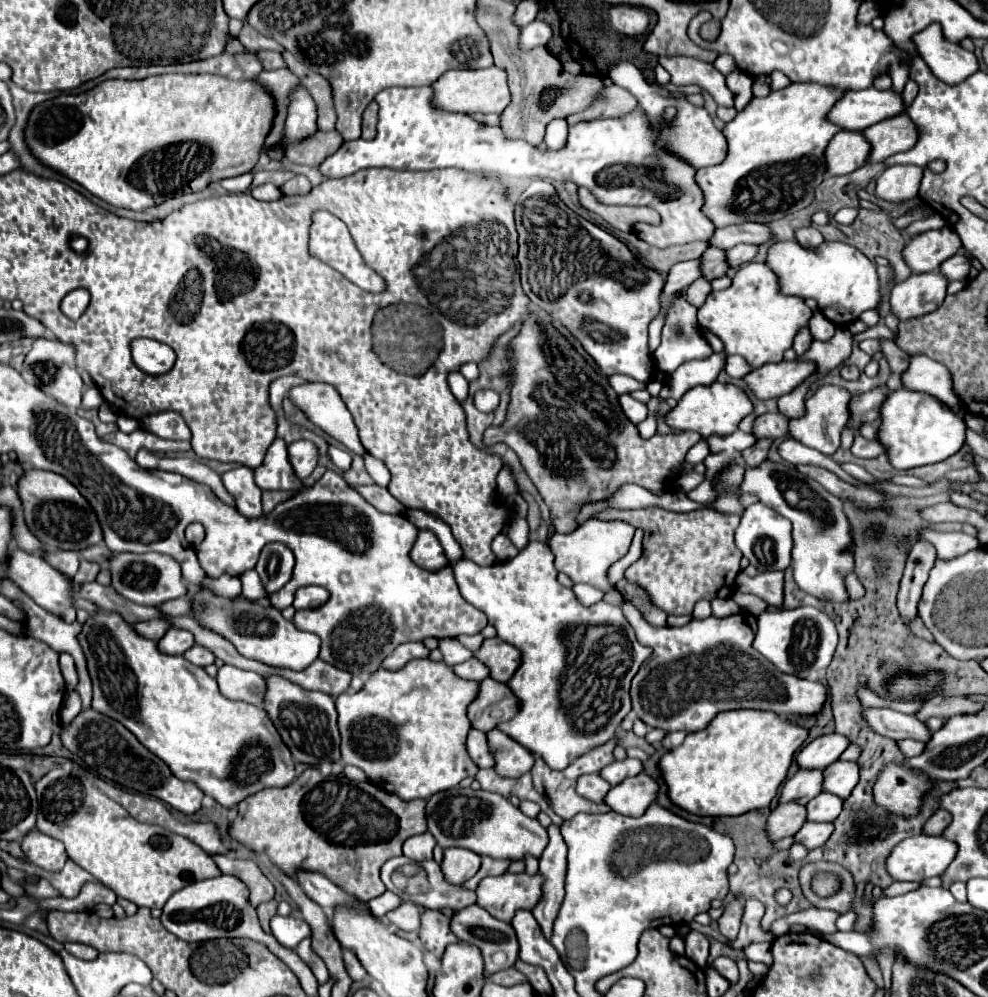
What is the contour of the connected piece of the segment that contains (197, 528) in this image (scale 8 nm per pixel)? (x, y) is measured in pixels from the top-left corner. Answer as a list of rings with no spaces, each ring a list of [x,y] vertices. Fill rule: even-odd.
[[[190,523],[190,525],[186,527],[186,541],[188,541],[192,547],[196,547],[196,545],[202,543],[202,539],[204,539],[204,527],[202,527],[200,523]]]

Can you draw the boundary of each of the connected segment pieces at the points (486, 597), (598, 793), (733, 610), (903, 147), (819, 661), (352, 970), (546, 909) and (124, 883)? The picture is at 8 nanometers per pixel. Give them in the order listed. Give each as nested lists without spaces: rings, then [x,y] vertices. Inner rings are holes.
[[[530,541],[514,559],[494,563],[490,567],[480,567],[466,559],[452,561],[450,567],[462,597],[486,613],[488,625],[496,629],[502,641],[514,645],[522,653],[520,667],[506,683],[520,701],[518,713],[510,721],[498,725],[498,729],[526,747],[534,757],[544,759],[550,769],[564,769],[576,757],[582,757],[594,747],[608,743],[622,719],[632,709],[628,693],[630,681],[638,673],[640,665],[650,657],[650,647],[644,647],[636,641],[636,635],[622,615],[622,609],[604,601],[588,609],[582,607],[572,589],[566,589],[558,583],[554,555],[550,553],[550,547],[540,541]]]
[[[590,773],[590,775],[582,775],[578,777],[578,785],[576,785],[576,793],[584,799],[590,799],[594,803],[602,803],[602,797],[608,793],[610,783],[604,781],[598,773]]]
[[[732,598],[713,599],[711,602],[712,615],[716,617],[726,617],[741,612],[741,608]]]
[[[906,113],[888,117],[862,133],[872,147],[868,157],[872,163],[880,163],[898,151],[908,151],[918,139],[918,131]]]
[[[798,607],[798,609],[776,609],[764,611],[758,615],[758,633],[754,639],[754,649],[762,653],[770,663],[774,663],[782,673],[796,677],[810,677],[826,669],[832,661],[834,649],[838,643],[838,633],[834,621],[826,617],[816,607]]]
[[[344,949],[344,965],[346,965],[348,975],[350,975],[354,981],[362,981],[362,979],[366,977],[366,969],[362,967],[362,963],[358,961],[358,957],[356,957],[354,951],[350,951],[350,949]]]
[[[558,825],[548,827],[548,847],[544,849],[540,857],[540,875],[544,879],[542,883],[542,899],[534,907],[534,917],[540,923],[546,939],[550,939],[554,917],[558,915],[558,909],[562,905],[564,897],[564,877],[566,877],[566,843],[560,835]]]
[[[66,763],[52,769],[36,783],[36,791],[40,803],[36,827],[62,841],[68,857],[76,865],[110,887],[118,897],[124,897],[138,907],[156,905],[162,909],[174,891],[180,891],[194,881],[220,875],[206,851],[164,827],[140,823],[130,817],[122,805],[96,787],[92,773],[80,765],[74,767],[72,763]]]

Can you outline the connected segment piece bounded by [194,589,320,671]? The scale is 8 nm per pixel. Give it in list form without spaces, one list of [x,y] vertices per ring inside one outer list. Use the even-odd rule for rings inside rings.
[[[204,589],[194,595],[196,607],[194,617],[208,629],[224,635],[230,643],[238,649],[240,655],[248,659],[256,659],[264,665],[276,669],[290,669],[290,671],[304,671],[312,661],[318,659],[320,653],[320,637],[314,633],[304,633],[294,627],[292,621],[286,621],[278,609],[270,607],[264,609],[260,605],[248,601],[232,601],[222,597],[210,597]]]

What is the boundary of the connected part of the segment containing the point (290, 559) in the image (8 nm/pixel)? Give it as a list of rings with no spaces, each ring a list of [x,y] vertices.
[[[270,543],[262,549],[256,563],[256,571],[264,585],[266,595],[280,591],[286,585],[286,571],[294,569],[294,555],[290,549],[284,549],[282,543]]]

